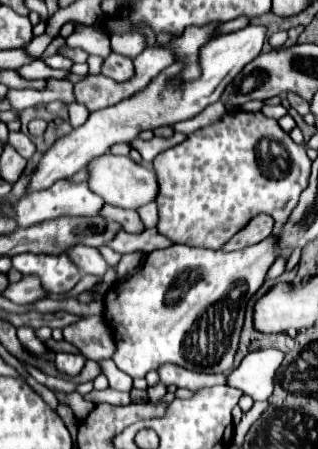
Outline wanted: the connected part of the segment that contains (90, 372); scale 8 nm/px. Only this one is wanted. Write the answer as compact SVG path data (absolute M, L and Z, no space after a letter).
M87 361L85 369L81 371L81 375L77 375L77 377L73 377L73 379L69 379L69 381L75 381L75 383L85 383L85 381L95 379L97 375L101 375L101 367L99 367L99 363L97 363L97 361Z

